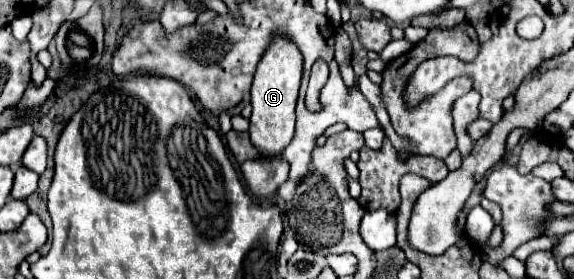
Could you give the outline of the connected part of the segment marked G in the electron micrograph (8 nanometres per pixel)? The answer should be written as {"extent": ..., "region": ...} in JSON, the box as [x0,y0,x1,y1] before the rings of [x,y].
{"extent":[251,36,303,156],"region":[[[275,36],[263,52],[251,86],[251,142],[261,150],[261,156],[277,156],[291,142],[295,132],[295,102],[303,76],[303,56],[287,36]]]}

